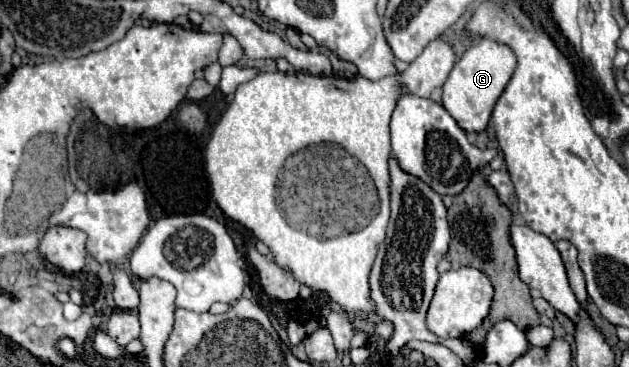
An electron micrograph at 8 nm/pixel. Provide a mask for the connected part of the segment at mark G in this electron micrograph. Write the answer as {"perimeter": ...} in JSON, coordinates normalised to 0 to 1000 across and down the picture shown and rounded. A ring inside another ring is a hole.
{"perimeter":[[[776,106],[760,112],[722,172],[722,188],[703,237],[703,292],[722,319],[731,351],[766,362],[779,335],[782,297],[801,248],[801,232],[808,232],[814,210],[814,188],[820,188],[820,150],[814,134]]]}

